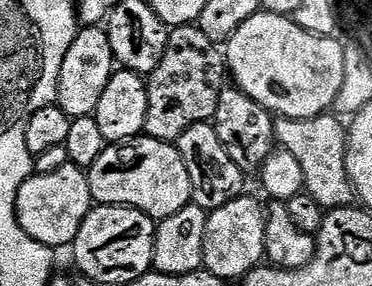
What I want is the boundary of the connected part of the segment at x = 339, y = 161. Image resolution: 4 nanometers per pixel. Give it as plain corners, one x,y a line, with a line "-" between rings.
324,113
315,115
312,119
284,119
282,117
275,120
275,136
277,143
282,150
293,153
297,157
297,162
301,164
301,169
305,173
305,191
311,195
313,201
324,209
334,209
337,207
350,207
356,202
355,186
351,183
351,178
347,172
347,141
349,138
348,128
343,127
339,119
334,119
334,114

